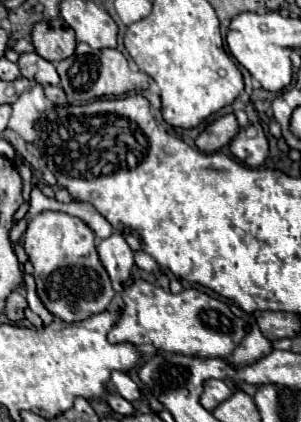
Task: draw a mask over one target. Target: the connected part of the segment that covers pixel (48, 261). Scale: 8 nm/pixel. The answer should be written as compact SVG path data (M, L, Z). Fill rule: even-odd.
M54 211L36 215L24 233L24 249L34 265L38 297L54 317L68 323L82 321L106 311L112 303L116 291L110 285L104 265L100 265L94 231L82 219Z

